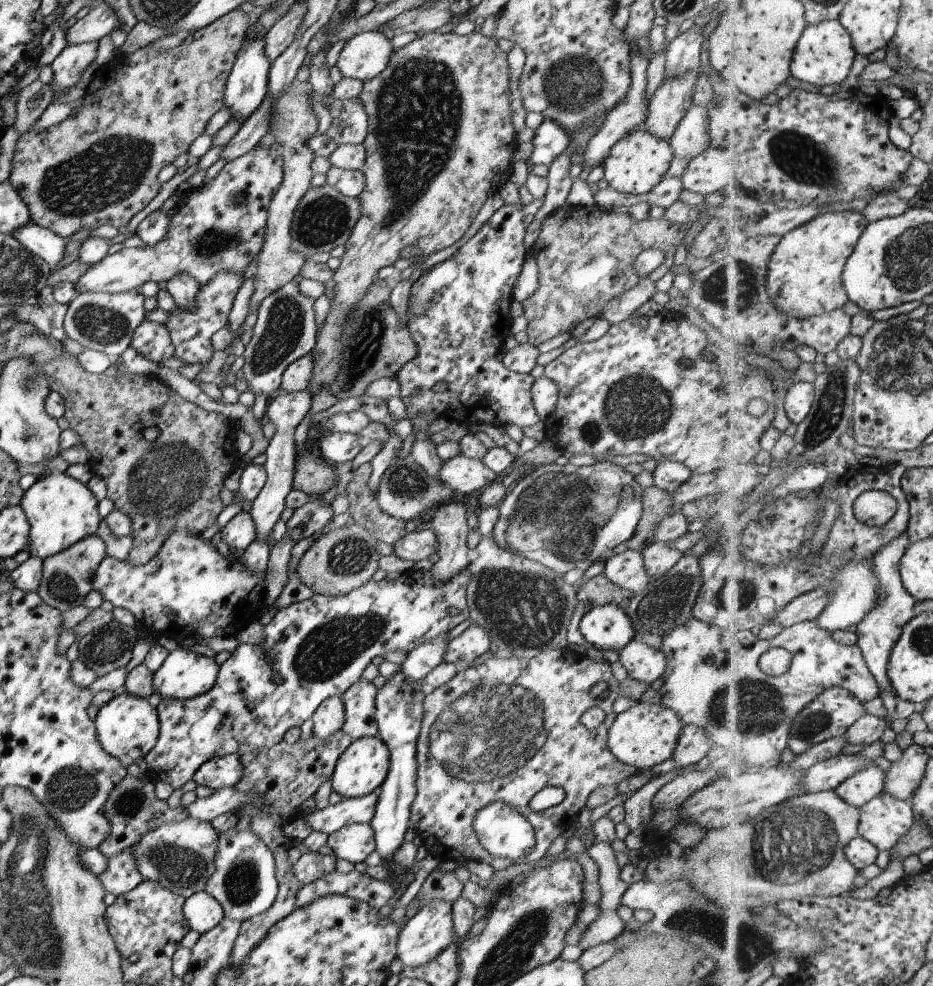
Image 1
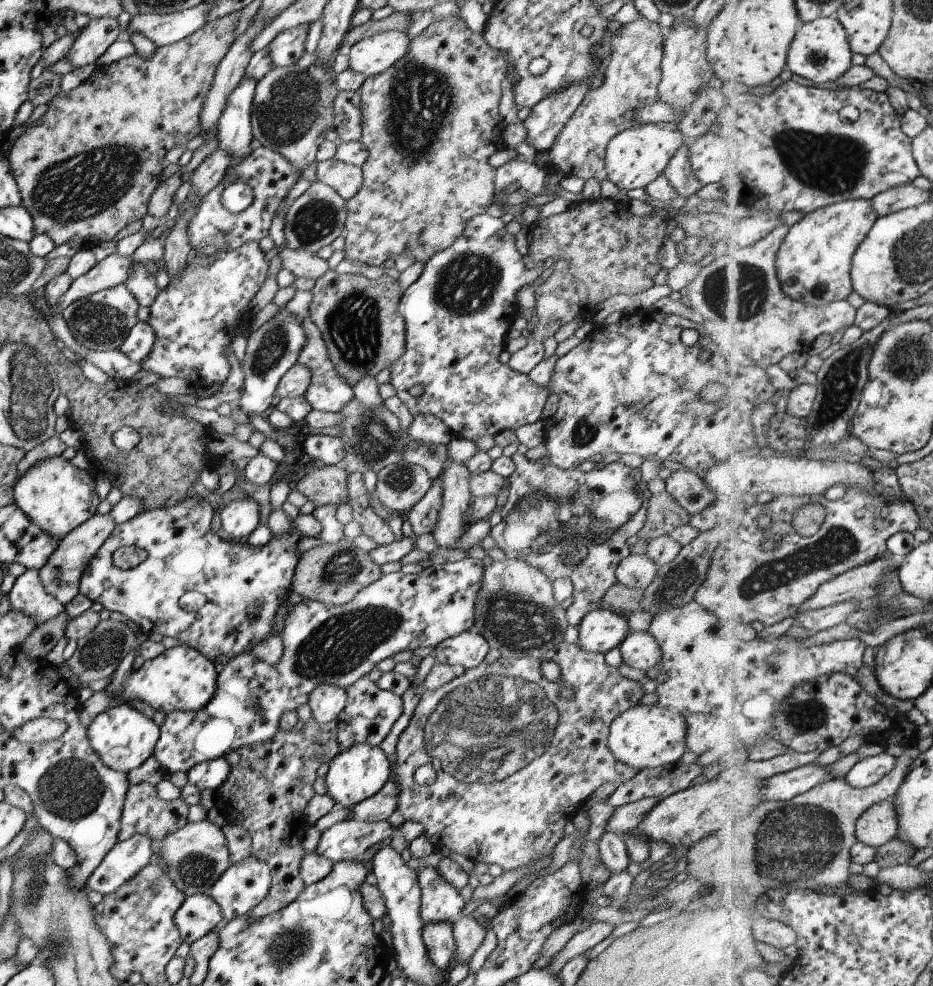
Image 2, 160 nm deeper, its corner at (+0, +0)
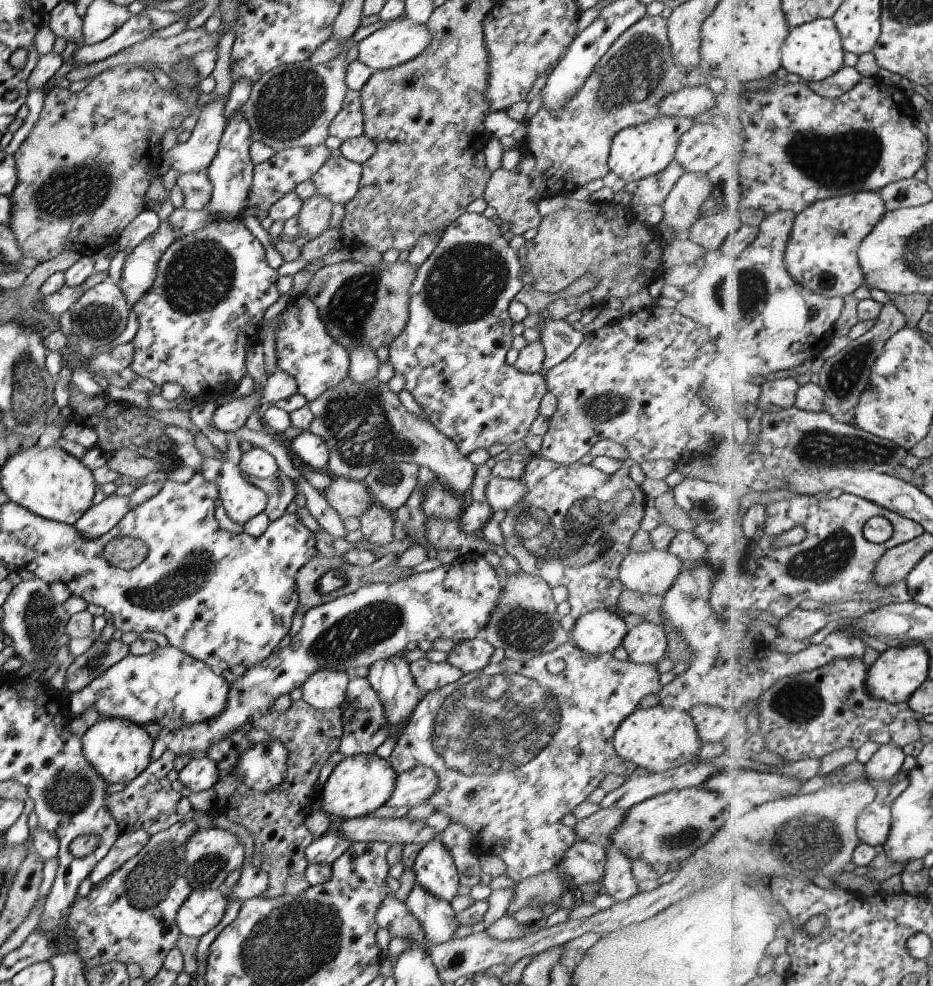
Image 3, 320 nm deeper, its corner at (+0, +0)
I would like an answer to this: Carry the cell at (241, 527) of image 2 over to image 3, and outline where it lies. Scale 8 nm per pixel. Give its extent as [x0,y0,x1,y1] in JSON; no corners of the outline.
[200,433,267,525]

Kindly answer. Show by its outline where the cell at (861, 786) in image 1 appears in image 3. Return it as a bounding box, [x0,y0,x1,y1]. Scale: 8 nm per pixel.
[865,743,905,786]

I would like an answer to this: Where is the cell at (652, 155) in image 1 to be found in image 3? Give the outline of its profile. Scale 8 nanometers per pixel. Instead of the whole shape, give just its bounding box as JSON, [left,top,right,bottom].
[607,115,694,183]

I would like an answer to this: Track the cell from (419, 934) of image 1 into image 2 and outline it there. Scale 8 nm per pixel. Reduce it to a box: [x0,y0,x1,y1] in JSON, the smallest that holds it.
[416,862,463,922]

